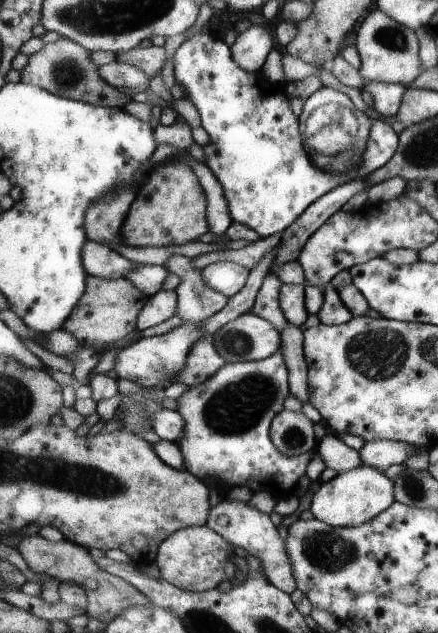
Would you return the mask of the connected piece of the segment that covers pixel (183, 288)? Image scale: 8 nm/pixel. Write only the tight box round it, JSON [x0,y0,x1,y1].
[162,254,230,322]

